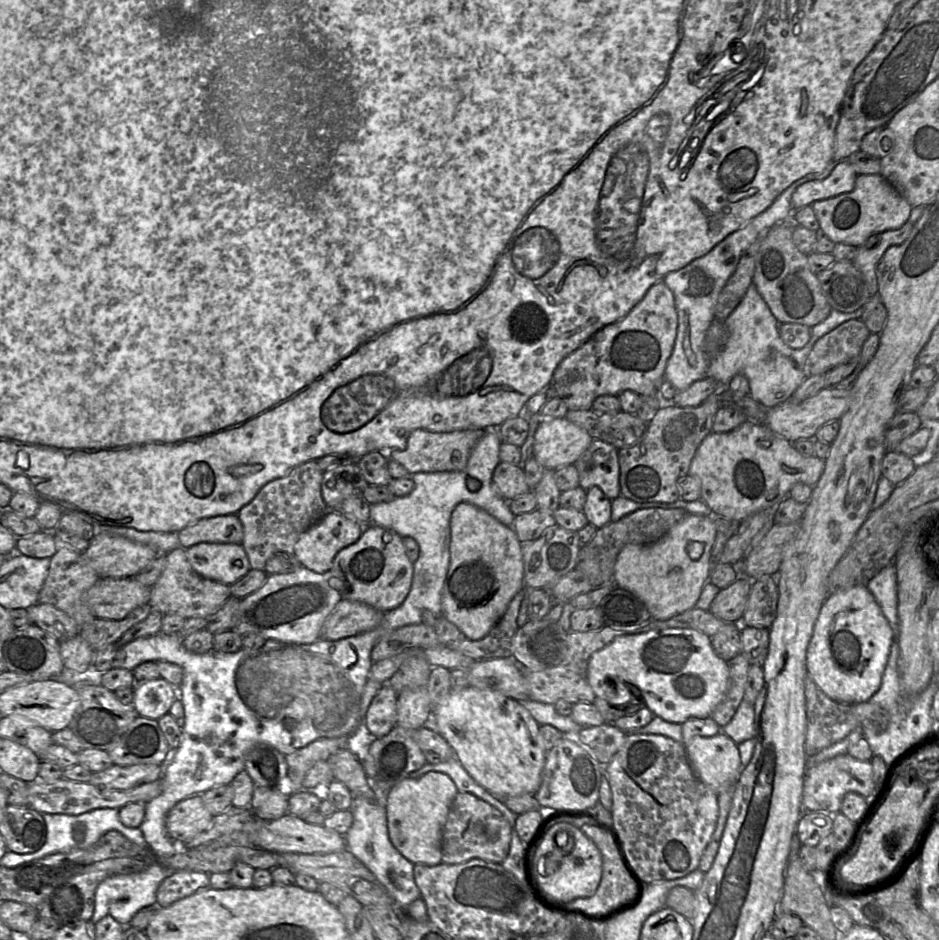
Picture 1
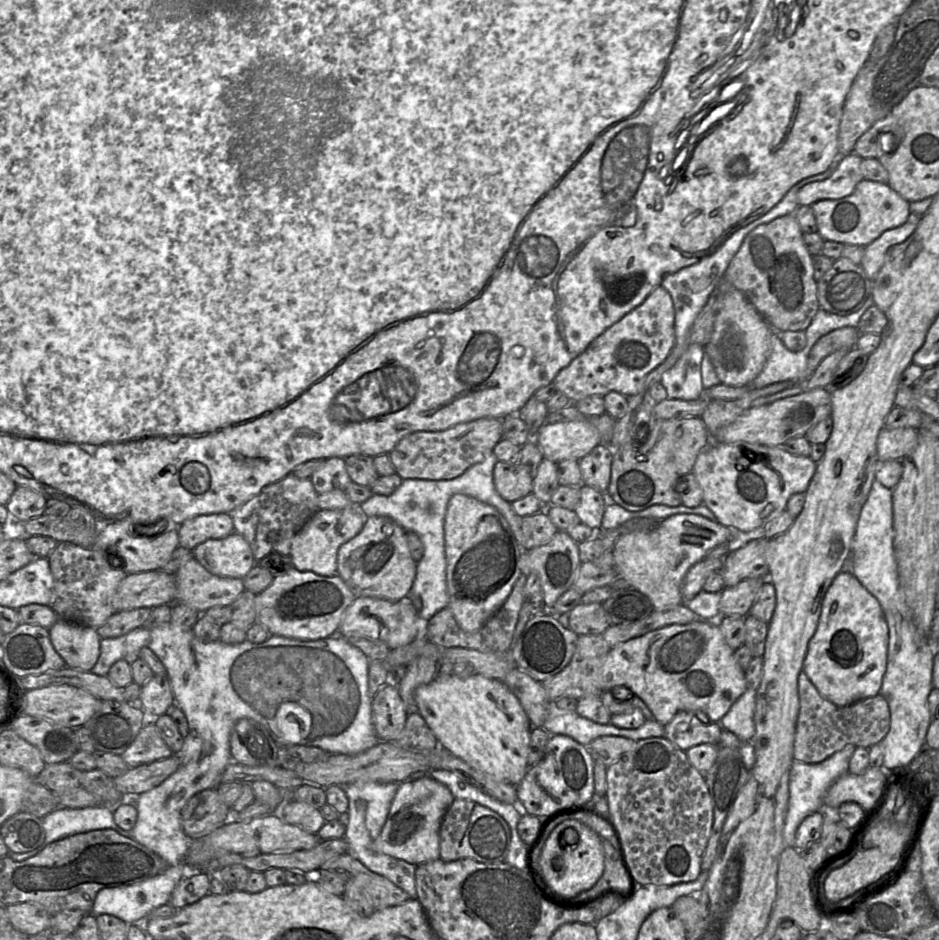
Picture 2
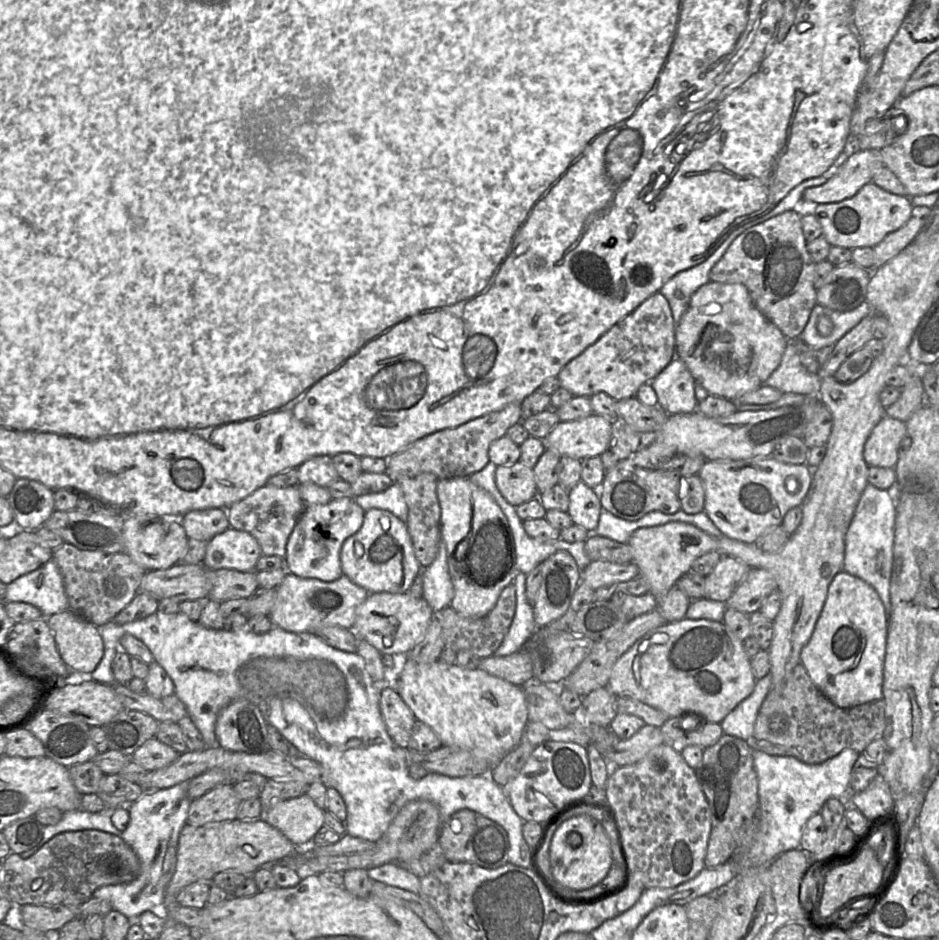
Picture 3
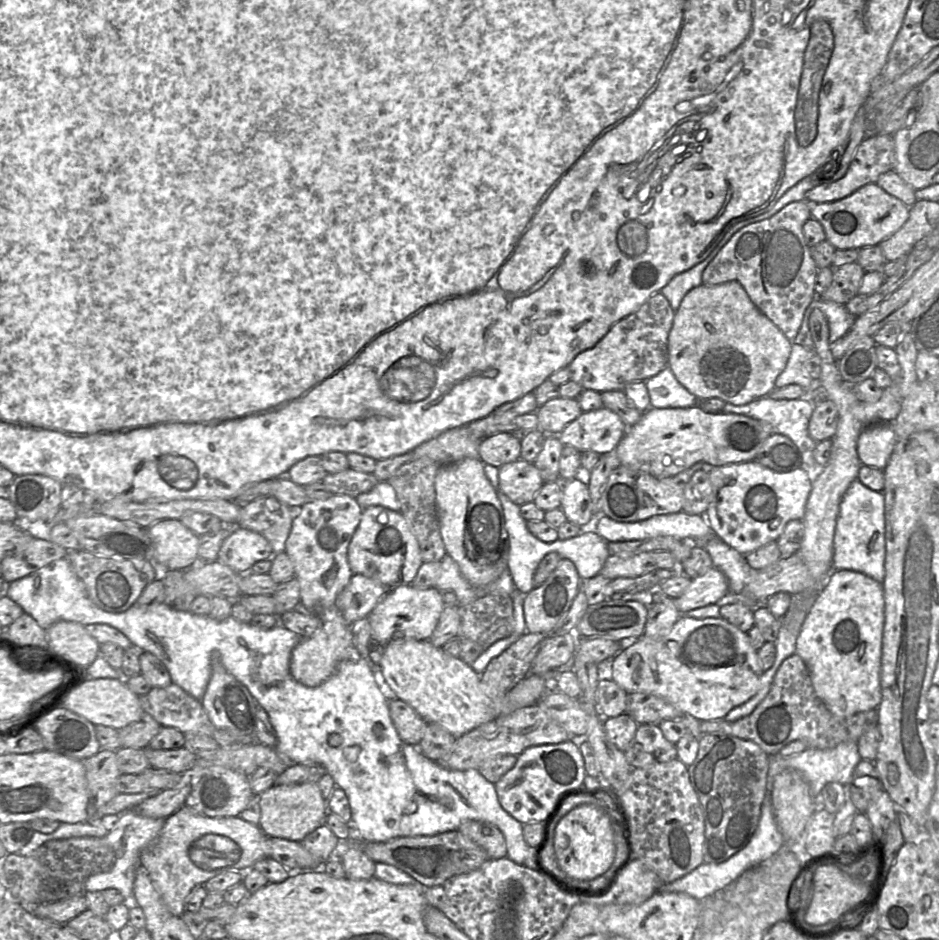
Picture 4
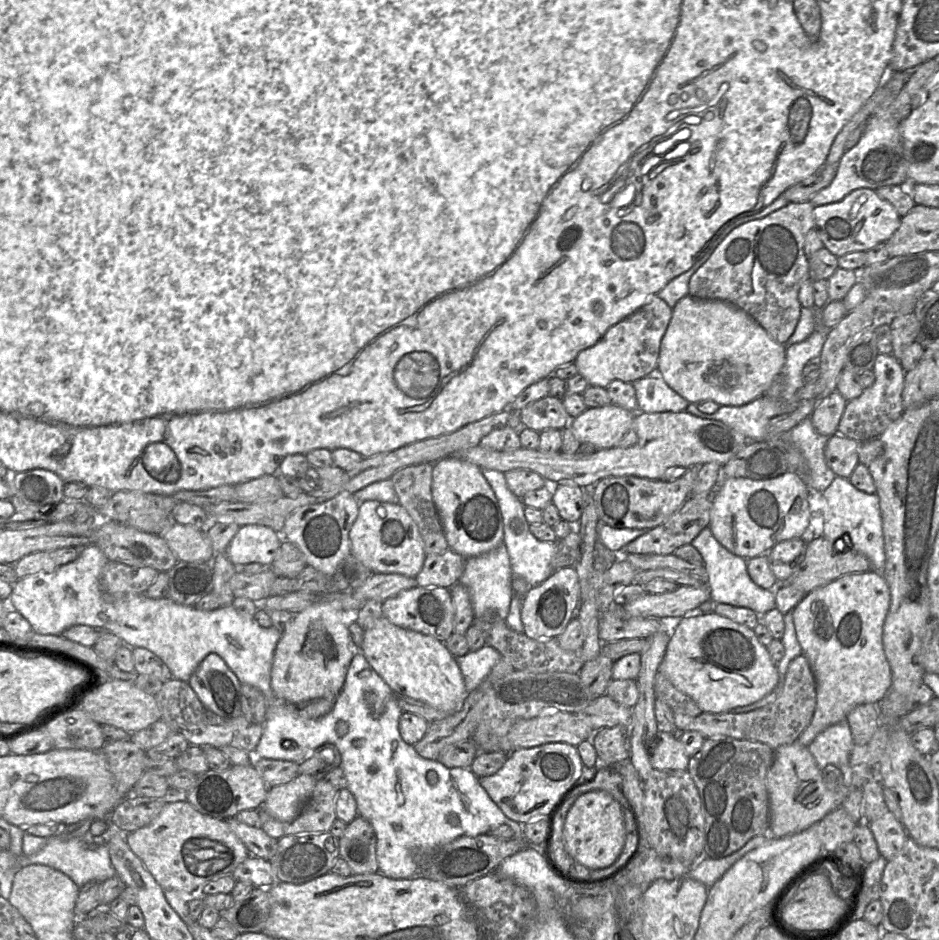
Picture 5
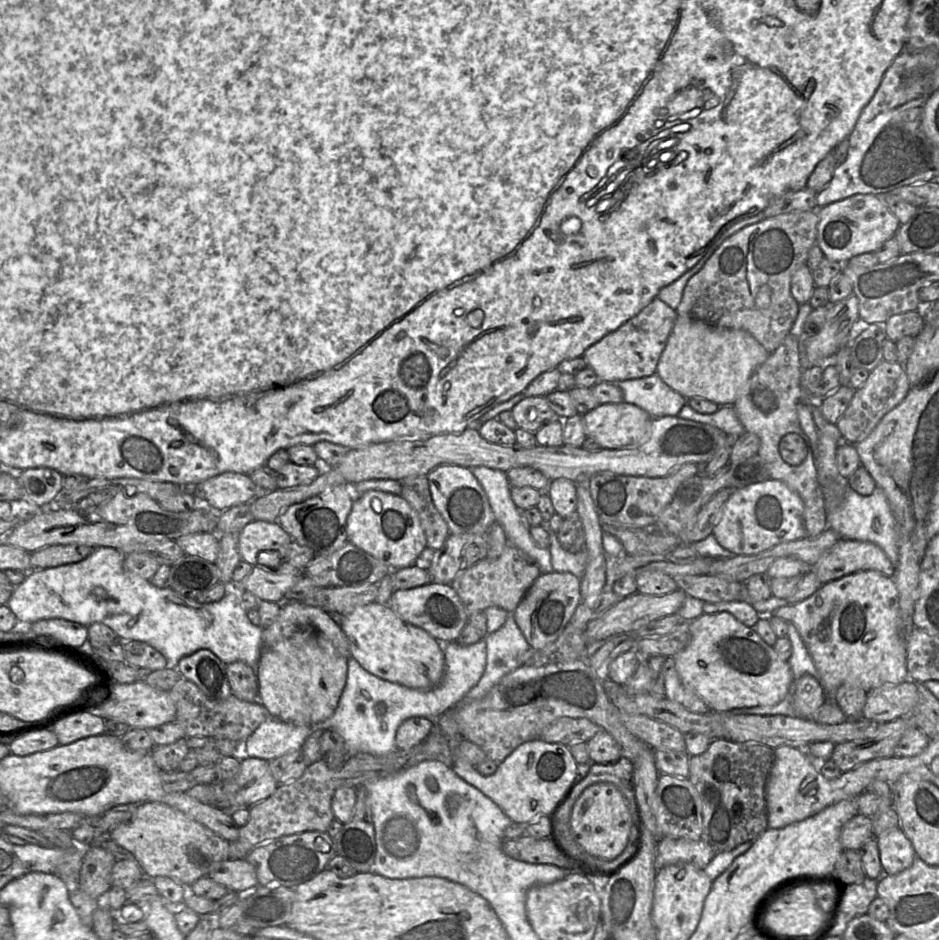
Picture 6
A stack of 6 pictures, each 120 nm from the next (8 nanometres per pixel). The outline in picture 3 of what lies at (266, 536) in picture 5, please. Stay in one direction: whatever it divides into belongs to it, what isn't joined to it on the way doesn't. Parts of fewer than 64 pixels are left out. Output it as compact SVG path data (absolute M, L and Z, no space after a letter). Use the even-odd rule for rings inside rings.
M227 528L208 541L202 565L210 570L254 571L262 556L257 540L248 532Z

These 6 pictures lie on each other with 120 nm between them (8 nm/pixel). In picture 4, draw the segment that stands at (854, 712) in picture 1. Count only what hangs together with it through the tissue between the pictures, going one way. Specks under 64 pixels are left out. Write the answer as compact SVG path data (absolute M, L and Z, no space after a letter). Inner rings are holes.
M793 654L782 662L774 676L768 694L752 713L736 721L703 720L700 721L700 730L702 734L727 734L752 741L768 755L776 755L784 746L796 740L803 742L807 748L814 749L830 749L843 742L857 742L859 737L874 725L878 725L877 709L860 712L846 718L832 714L816 695L805 662L798 654Z

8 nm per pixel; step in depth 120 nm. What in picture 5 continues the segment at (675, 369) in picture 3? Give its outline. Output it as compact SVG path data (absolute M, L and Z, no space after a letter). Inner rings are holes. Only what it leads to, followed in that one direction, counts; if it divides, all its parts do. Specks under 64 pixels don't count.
M660 372L632 382L636 391L638 412L682 412L689 402L672 390L660 375Z

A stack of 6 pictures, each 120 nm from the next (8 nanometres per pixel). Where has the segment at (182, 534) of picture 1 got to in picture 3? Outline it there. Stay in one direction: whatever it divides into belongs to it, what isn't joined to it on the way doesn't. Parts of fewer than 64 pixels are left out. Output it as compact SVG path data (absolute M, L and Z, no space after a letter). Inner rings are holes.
M227 509L193 510L179 518L189 539L209 541L229 528Z

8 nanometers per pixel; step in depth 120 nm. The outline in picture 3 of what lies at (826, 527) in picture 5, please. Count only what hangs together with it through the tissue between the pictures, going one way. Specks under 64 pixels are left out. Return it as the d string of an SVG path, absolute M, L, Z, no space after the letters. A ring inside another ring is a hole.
M868 483L866 485L866 487L858 501L852 521L849 525L849 528L848 528L846 536L845 536L845 556L844 556L844 566L843 566L843 571L848 572L851 575L854 575L854 576L857 576L857 577L863 579L877 591L877 593L884 605L886 614L887 614L887 631L888 631L888 615L891 611L890 581L891 581L892 565L893 565L894 529L895 529L895 516L896 516L895 496L893 495L893 488L894 488L894 485L887 490L882 490L882 489L875 487L874 485L872 485L870 483Z

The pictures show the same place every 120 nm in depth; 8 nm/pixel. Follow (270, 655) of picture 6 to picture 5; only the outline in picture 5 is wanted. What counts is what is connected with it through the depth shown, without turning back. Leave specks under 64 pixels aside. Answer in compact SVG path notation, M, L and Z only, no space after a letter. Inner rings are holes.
M326 599L319 600L295 614L282 632L273 657L271 688L274 694L287 703L299 704L317 698L335 699L343 688L351 660L357 653L348 625L354 614L334 608Z

